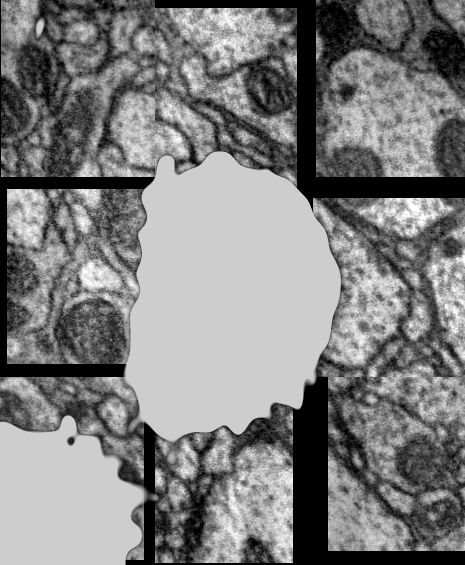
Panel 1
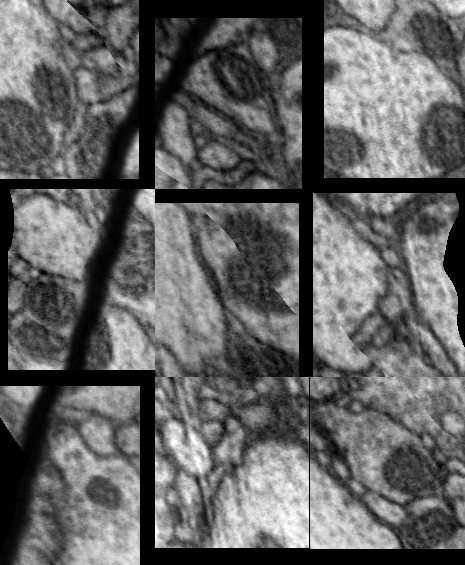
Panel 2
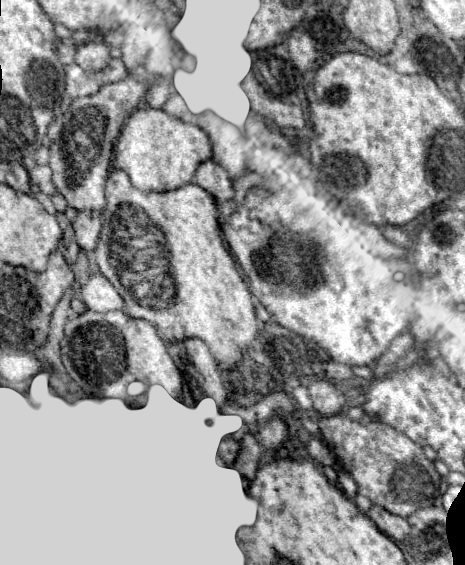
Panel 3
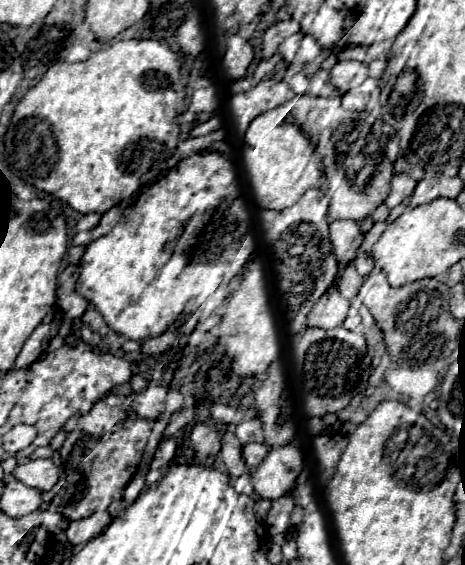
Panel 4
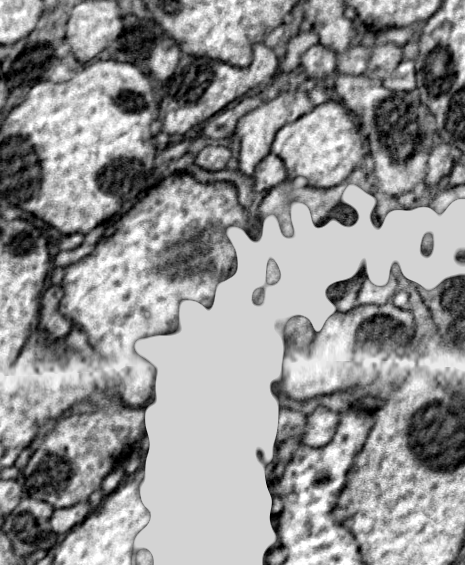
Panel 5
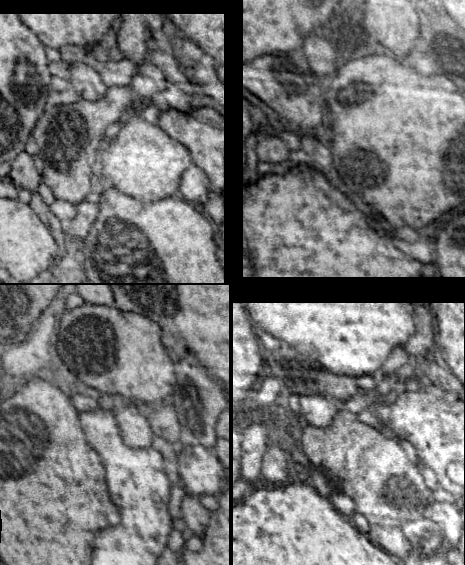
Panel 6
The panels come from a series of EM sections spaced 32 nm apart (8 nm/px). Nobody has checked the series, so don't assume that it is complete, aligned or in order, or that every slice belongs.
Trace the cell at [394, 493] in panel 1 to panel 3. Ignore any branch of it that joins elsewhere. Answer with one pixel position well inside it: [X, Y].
[398, 528]

